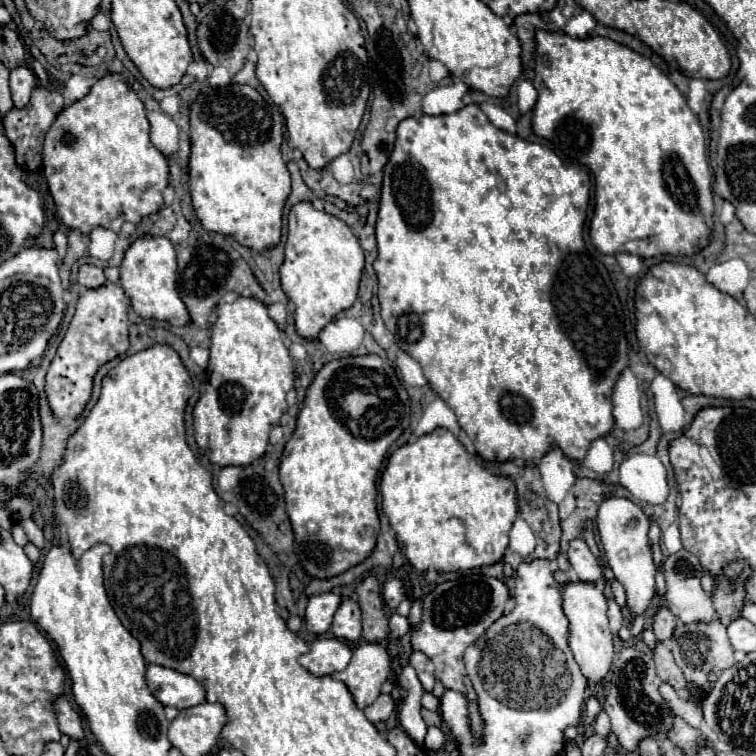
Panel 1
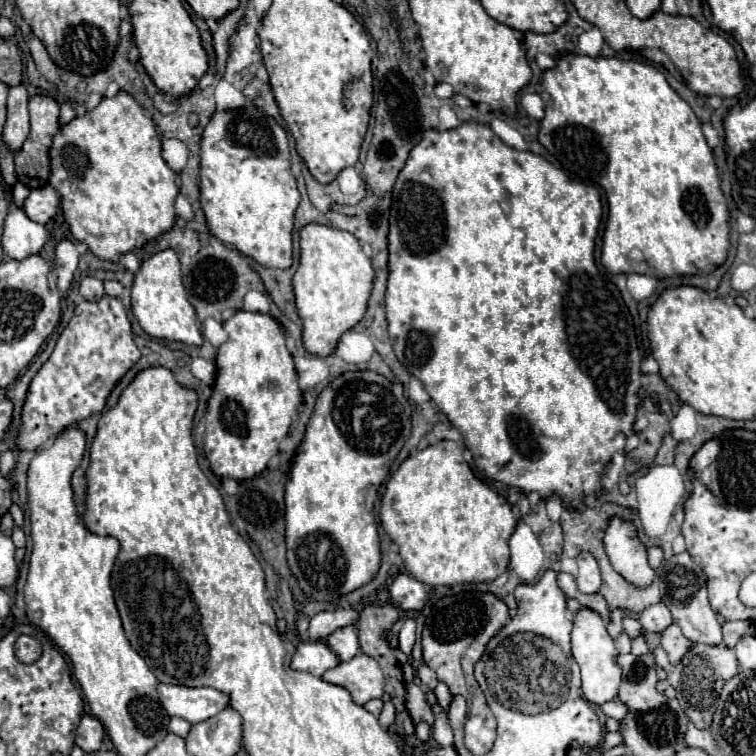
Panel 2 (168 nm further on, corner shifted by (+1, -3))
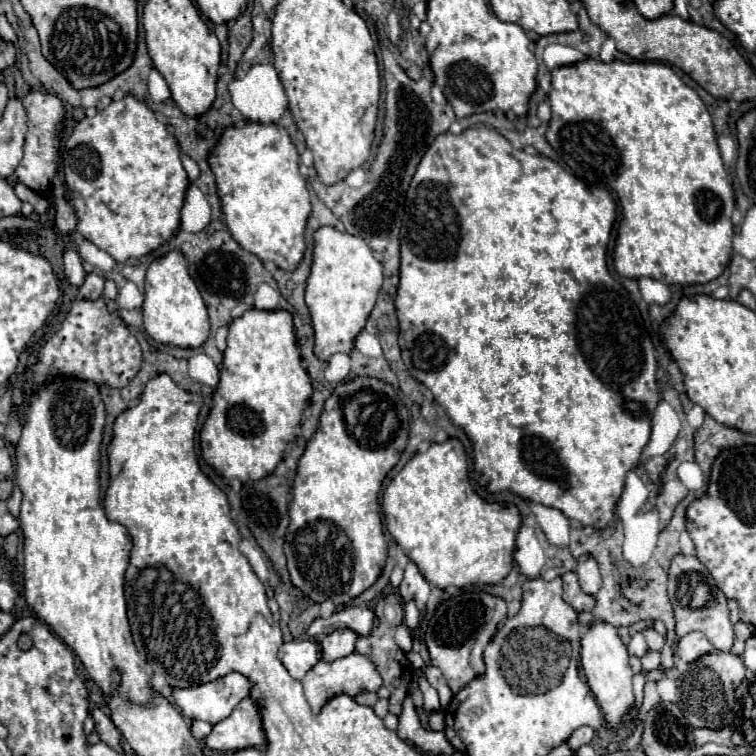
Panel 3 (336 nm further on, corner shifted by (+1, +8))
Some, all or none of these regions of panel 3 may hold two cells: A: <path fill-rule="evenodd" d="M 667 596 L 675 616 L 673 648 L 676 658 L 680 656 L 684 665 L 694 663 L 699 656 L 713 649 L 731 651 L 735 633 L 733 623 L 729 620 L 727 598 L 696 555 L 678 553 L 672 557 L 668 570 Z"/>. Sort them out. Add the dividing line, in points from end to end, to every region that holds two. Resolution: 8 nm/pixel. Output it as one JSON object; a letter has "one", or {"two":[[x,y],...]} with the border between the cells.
{"A":{"two":[[713,648],[699,631],[692,630],[688,631],[677,641],[675,650]]}}

